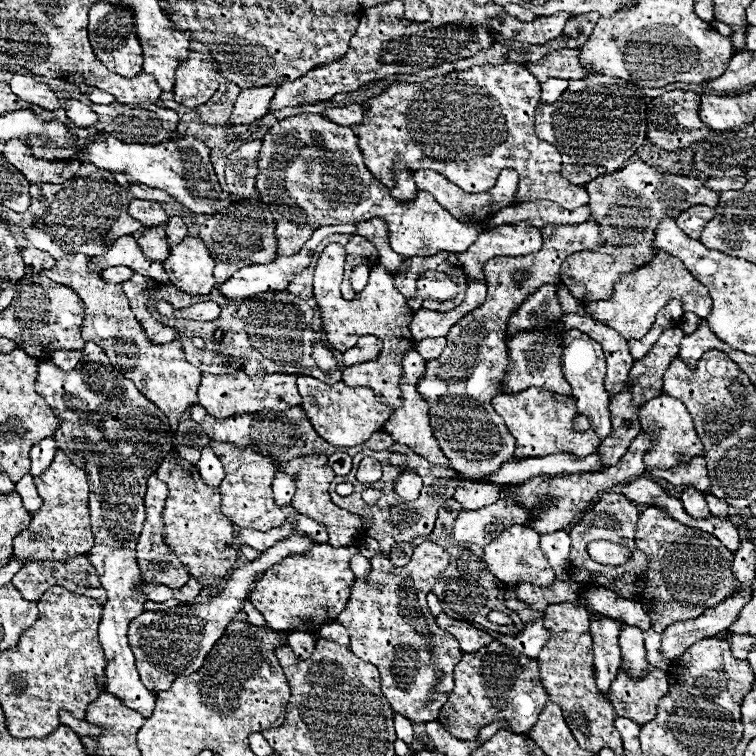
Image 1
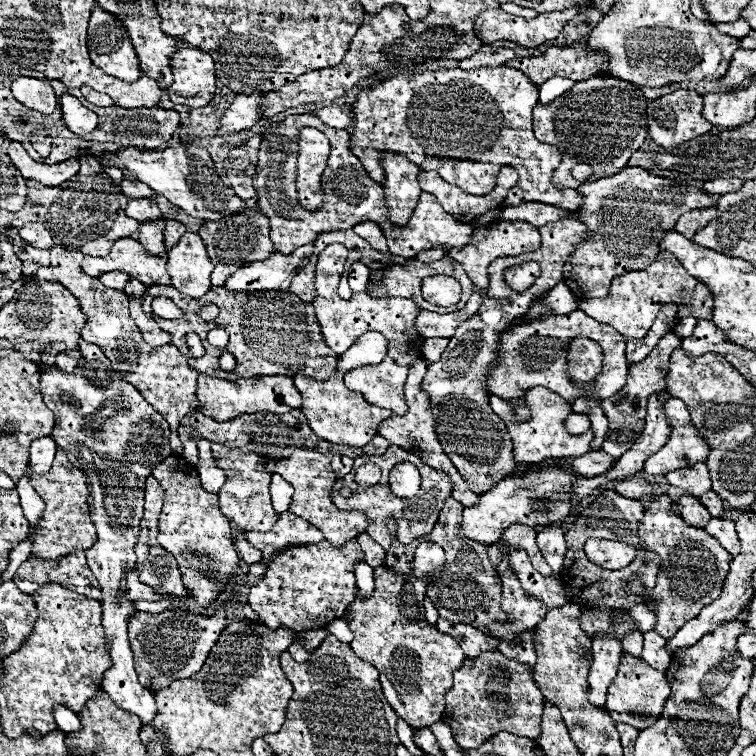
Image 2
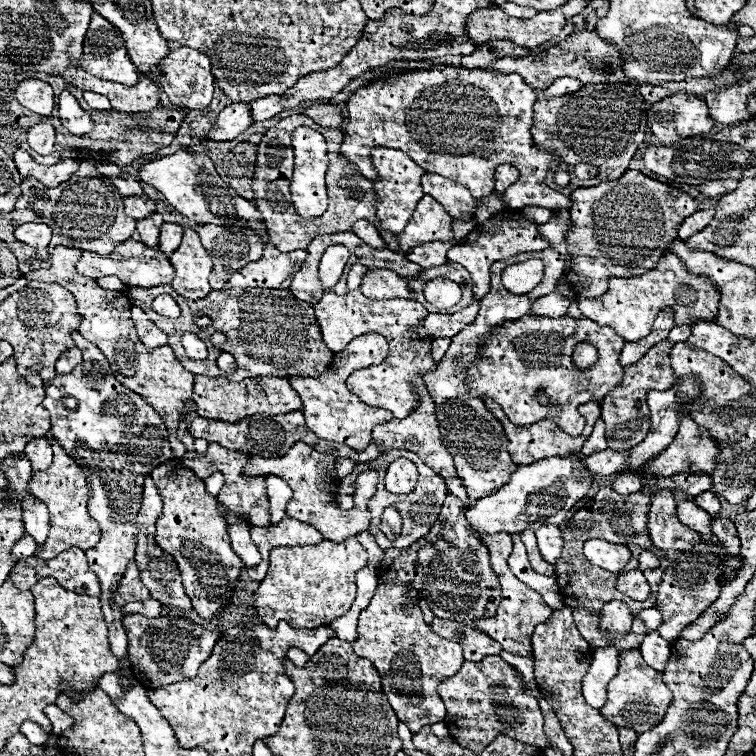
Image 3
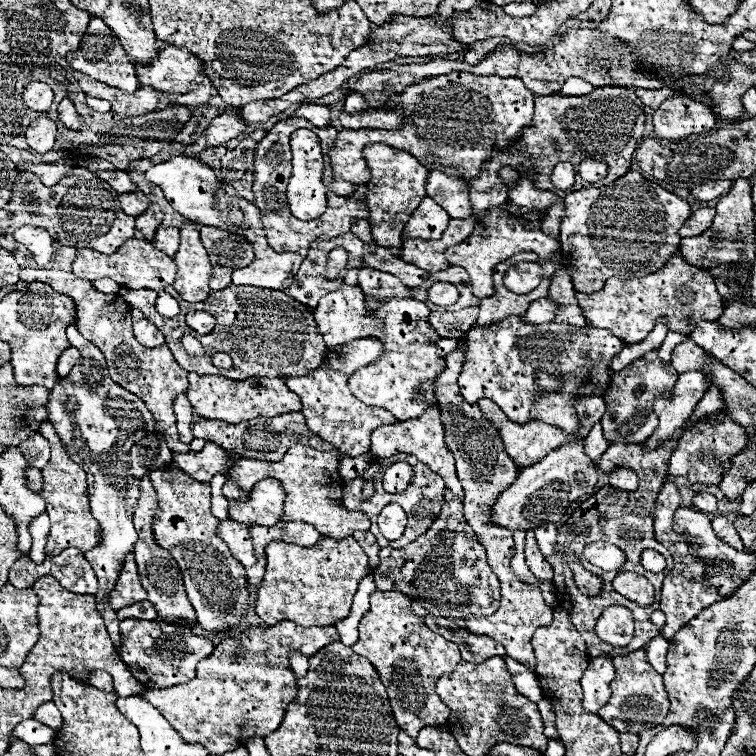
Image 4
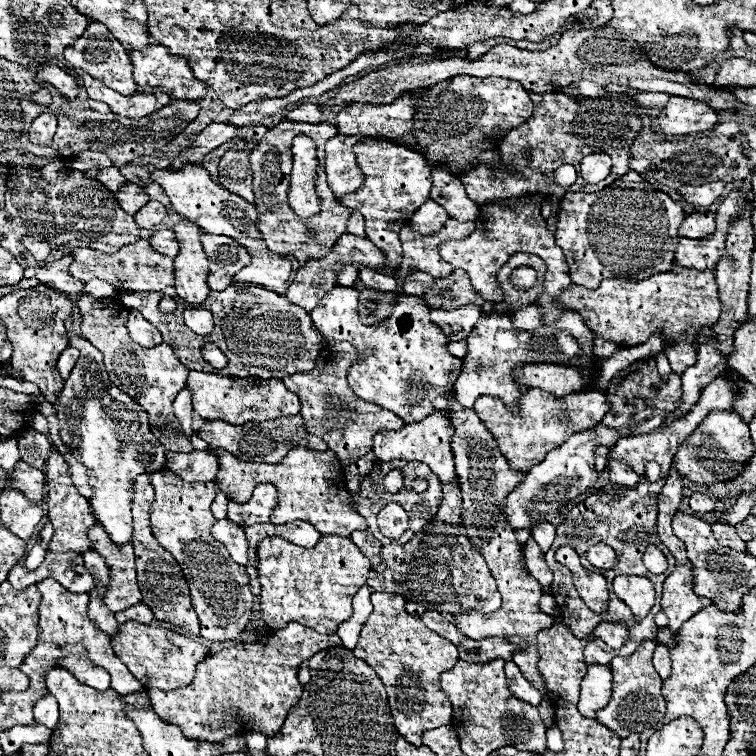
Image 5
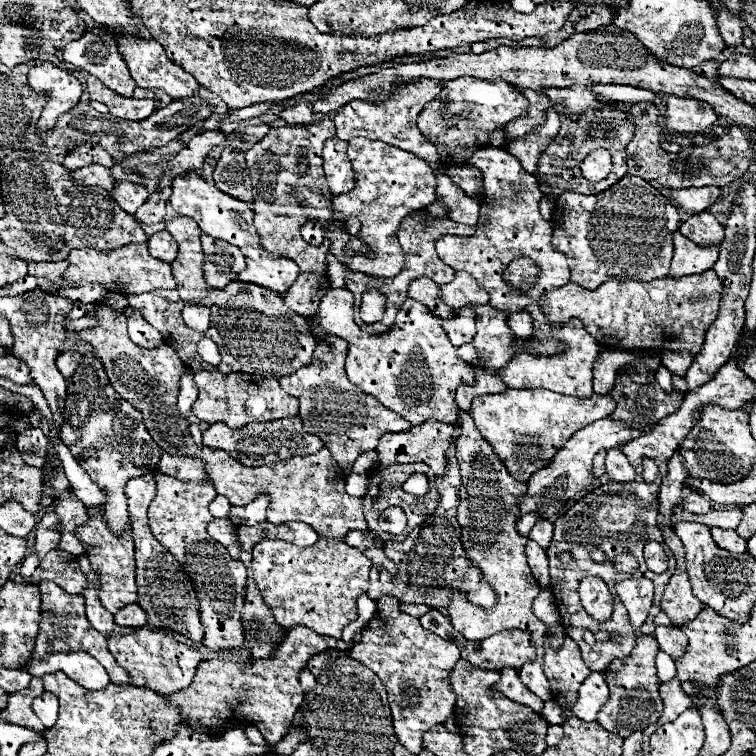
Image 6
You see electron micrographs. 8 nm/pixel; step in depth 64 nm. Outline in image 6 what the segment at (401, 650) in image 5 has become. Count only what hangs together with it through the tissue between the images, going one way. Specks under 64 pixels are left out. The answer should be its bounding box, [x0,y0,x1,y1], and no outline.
[350,596,460,754]

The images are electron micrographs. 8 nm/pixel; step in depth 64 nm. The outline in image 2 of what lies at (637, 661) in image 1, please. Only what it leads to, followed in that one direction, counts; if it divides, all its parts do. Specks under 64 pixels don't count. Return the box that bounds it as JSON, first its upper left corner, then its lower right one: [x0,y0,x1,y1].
[622,632,642,658]

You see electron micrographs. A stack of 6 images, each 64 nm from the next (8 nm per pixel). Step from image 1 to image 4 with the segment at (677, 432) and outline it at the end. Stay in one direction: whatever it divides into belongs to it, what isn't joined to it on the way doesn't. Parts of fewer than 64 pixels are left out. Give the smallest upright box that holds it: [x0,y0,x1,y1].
[670,416,748,484]

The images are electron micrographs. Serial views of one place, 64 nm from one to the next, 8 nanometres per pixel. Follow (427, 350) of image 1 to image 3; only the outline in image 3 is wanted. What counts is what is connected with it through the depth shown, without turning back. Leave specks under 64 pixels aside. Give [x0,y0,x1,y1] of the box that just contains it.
[432,338,452,360]

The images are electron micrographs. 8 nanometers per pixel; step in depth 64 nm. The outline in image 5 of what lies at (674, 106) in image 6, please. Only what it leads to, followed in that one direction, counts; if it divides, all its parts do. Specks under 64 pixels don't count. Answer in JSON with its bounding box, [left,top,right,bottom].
[656,96,718,136]

